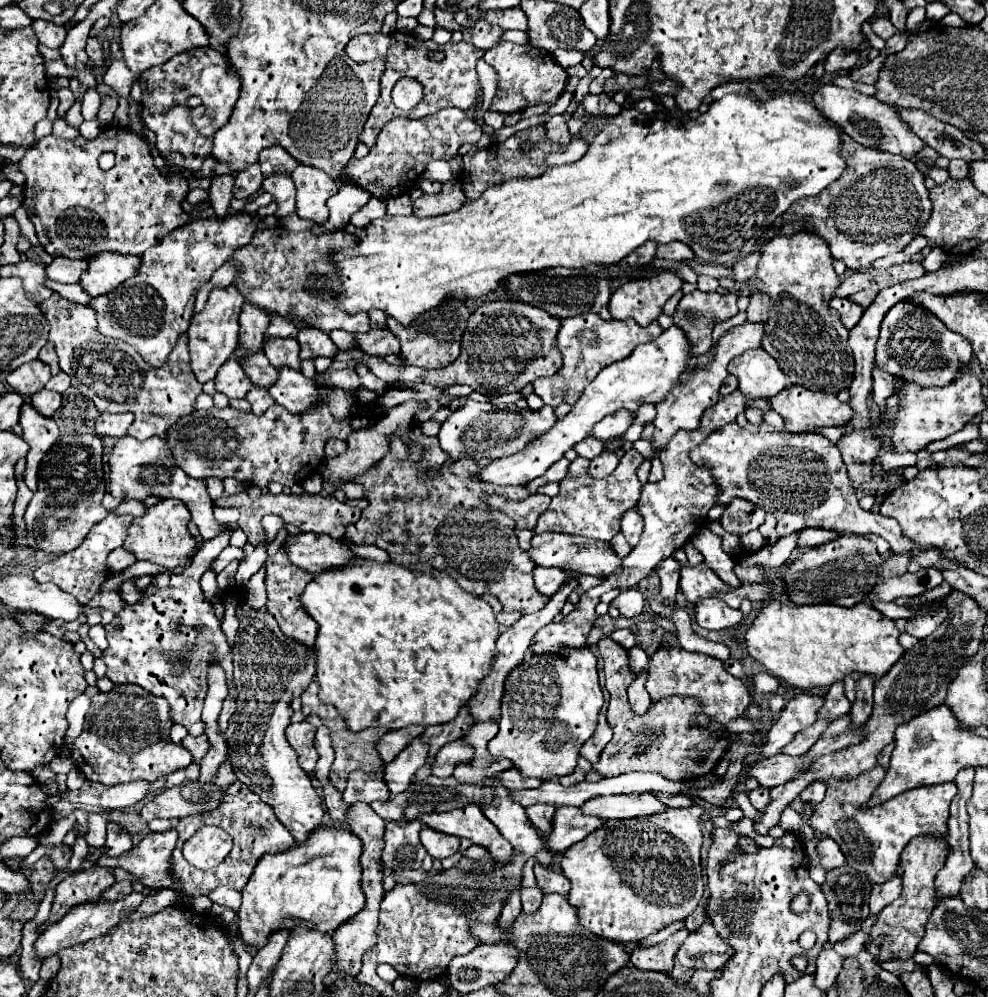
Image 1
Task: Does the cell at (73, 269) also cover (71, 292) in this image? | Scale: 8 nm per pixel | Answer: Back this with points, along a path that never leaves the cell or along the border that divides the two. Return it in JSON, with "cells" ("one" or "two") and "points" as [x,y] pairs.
{"cells":"two","points":[[49,281],[56,281],[65,285],[74,285],[80,283]]}

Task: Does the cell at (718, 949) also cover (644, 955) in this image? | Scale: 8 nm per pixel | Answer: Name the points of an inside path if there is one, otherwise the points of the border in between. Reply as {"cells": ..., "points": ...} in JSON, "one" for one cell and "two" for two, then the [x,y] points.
{"cells":"two","points":[[669,973],[674,968],[678,950],[680,950],[686,938],[688,938],[690,932]]}

